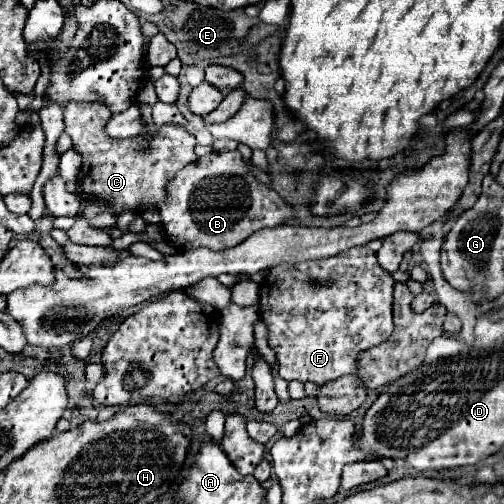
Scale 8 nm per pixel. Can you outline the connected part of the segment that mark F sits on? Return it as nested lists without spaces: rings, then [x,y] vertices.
[[[358,246],[358,248],[350,248],[348,252],[330,256],[328,260],[310,260],[310,262],[298,262],[298,264],[280,264],[268,270],[264,282],[260,284],[260,320],[266,324],[268,328],[268,346],[276,352],[276,360],[278,360],[278,372],[280,378],[284,378],[286,382],[290,380],[298,380],[298,382],[314,382],[314,384],[328,384],[340,376],[348,376],[348,374],[356,374],[358,372],[358,354],[374,348],[378,344],[382,344],[384,340],[390,338],[392,334],[392,290],[394,290],[394,278],[390,272],[386,272],[378,260],[376,254],[372,250],[368,250],[366,246]]]

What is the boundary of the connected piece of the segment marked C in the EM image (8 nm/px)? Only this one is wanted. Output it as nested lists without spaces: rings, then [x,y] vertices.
[[[70,102],[64,106],[66,132],[72,136],[74,148],[84,158],[78,174],[80,188],[88,200],[112,204],[116,208],[116,214],[120,214],[124,206],[136,212],[146,204],[162,204],[166,200],[164,188],[172,176],[196,160],[196,138],[182,126],[164,124],[152,138],[114,140],[104,134],[110,116],[112,112],[100,102]]]

